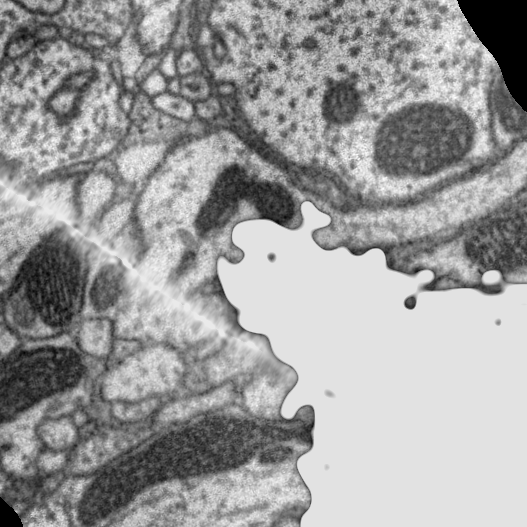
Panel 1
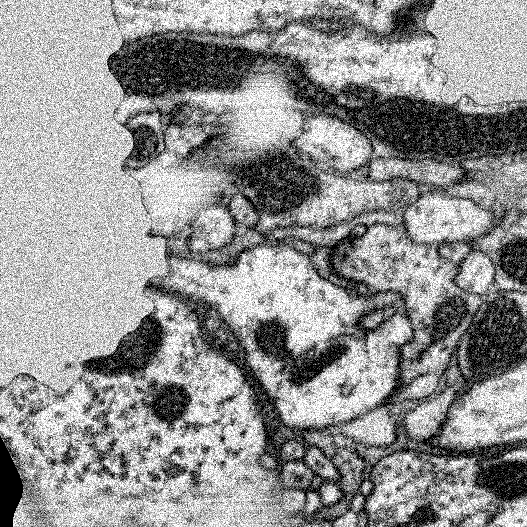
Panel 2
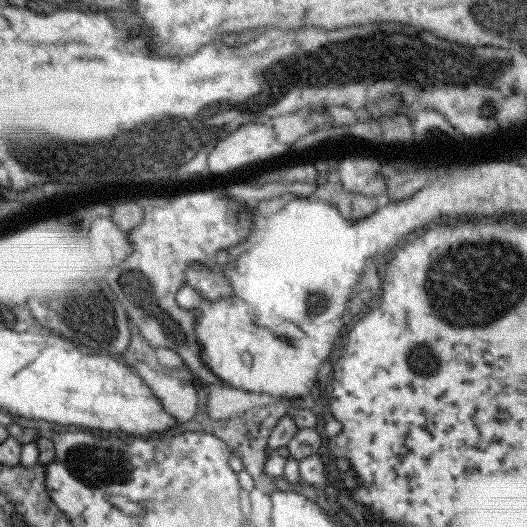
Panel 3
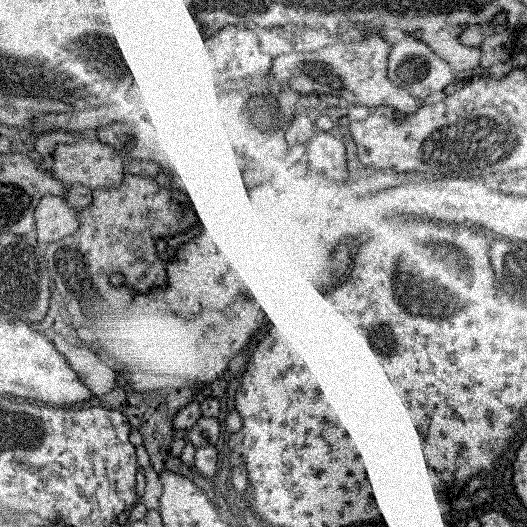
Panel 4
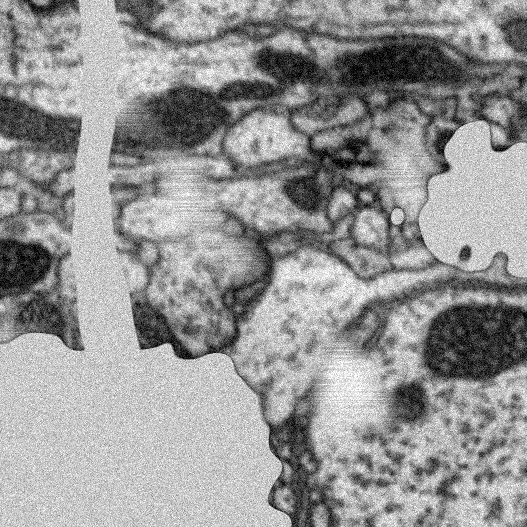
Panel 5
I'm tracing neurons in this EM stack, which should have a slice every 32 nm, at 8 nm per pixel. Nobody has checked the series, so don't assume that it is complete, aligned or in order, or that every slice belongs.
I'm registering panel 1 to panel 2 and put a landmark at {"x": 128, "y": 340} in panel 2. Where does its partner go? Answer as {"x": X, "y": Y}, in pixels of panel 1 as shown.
{"x": 404, "y": 145}

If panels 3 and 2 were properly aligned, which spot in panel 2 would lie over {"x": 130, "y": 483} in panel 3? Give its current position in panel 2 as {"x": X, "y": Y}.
{"x": 472, "y": 499}

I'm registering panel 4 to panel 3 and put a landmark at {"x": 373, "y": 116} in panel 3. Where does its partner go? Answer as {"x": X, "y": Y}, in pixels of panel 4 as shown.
{"x": 346, "y": 45}

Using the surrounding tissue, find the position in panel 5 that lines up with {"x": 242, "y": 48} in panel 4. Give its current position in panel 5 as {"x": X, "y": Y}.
{"x": 270, "y": 132}

